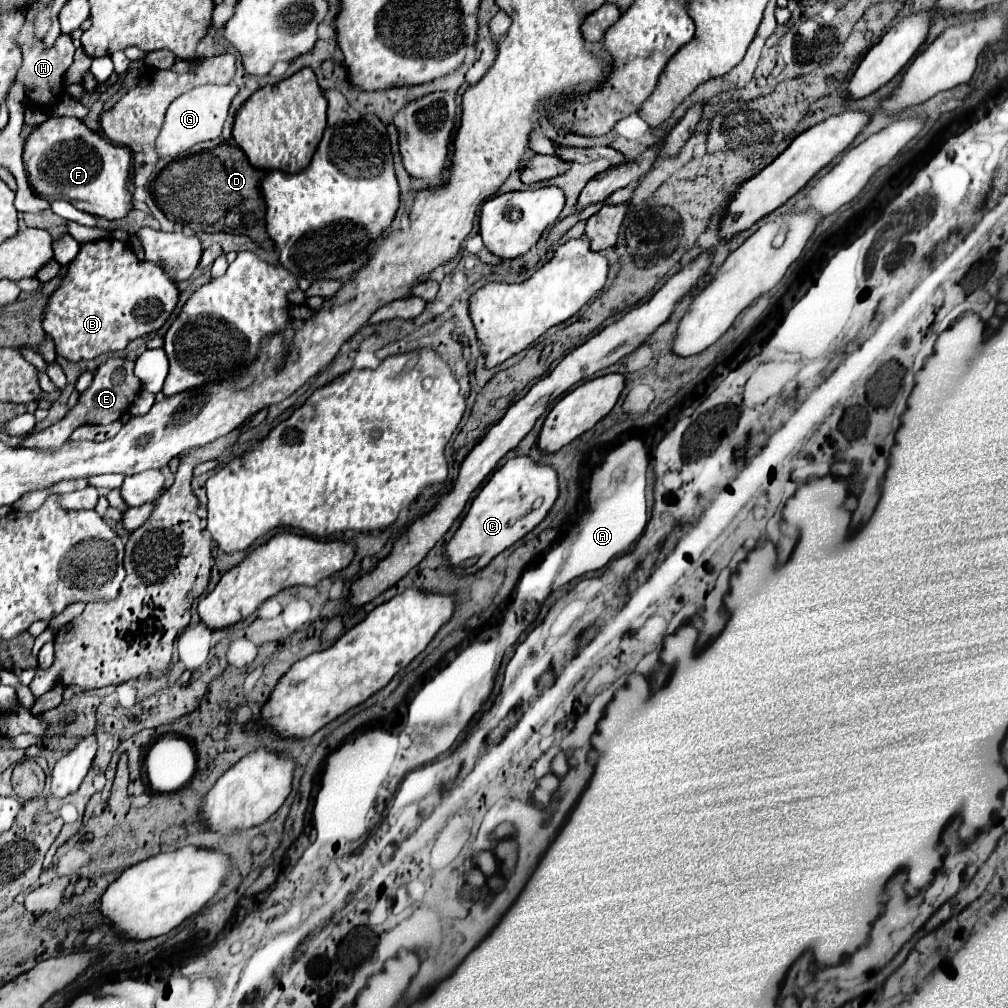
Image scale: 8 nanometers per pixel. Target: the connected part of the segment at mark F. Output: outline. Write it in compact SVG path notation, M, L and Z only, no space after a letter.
M66 116L48 118L44 124L36 126L36 130L26 138L26 146L24 146L24 164L26 164L28 182L38 196L48 200L68 200L78 210L106 220L124 218L132 210L132 194L126 188L130 178L130 162L132 156L128 148L104 140L100 134L92 132L86 124L82 124L82 120L66 118Z

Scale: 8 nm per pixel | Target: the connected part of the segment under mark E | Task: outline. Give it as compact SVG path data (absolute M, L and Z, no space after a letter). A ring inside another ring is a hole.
M110 358L106 360L94 374L94 380L92 384L80 394L80 400L78 404L60 420L56 422L54 426L42 430L42 432L30 432L20 444L18 448L36 448L36 450L46 450L46 448L60 448L62 444L68 442L70 434L84 426L84 424L90 424L90 426L96 426L96 424L110 424L114 420L118 420L128 408L130 404L134 402L134 398L138 396L142 388L142 382L134 376L134 360L130 358Z

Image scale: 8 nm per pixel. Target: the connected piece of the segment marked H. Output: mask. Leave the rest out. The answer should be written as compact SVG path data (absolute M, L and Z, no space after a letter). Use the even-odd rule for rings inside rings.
M38 10L28 11L28 22L24 24L24 30L20 32L20 38L18 38L23 60L16 80L24 86L26 100L30 100L28 104L34 104L38 108L52 108L52 106L56 106L58 96L64 92L64 84L62 84L64 82L64 72L72 64L72 58L70 56L74 54L74 44L72 44L72 38L68 34L60 34L56 38L54 46L52 48L46 48L44 42L40 38L36 38L36 34L32 32L34 30L33 26L37 12Z

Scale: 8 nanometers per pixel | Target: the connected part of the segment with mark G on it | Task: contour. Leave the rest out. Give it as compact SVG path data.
M206 84L206 86L192 88L190 92L178 96L170 104L166 118L164 118L164 126L156 138L158 156L162 156L162 158L164 156L180 156L182 152L188 152L198 142L218 138L222 132L222 124L228 116L230 102L236 94L238 94L238 86L234 86L234 84L224 84L224 86Z

